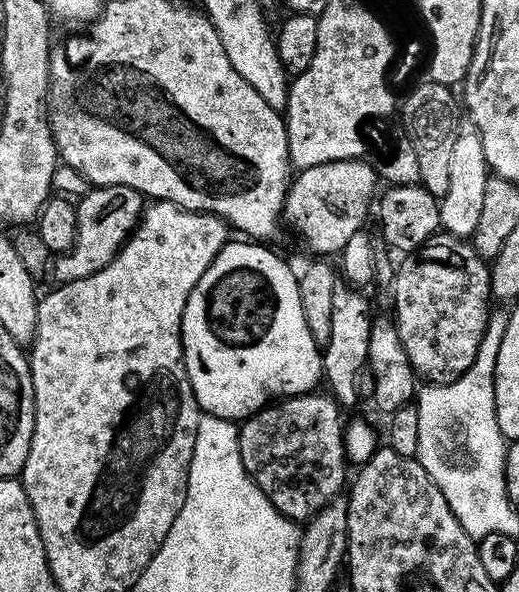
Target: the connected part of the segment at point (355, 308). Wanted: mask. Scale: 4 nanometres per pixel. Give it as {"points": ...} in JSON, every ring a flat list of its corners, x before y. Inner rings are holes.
{"points":[[344,280,334,284,334,316,330,319,330,340,322,347,324,364,323,381,341,407,347,408,358,402,358,372,368,365,370,332,373,315,368,314,368,298,357,287]]}

